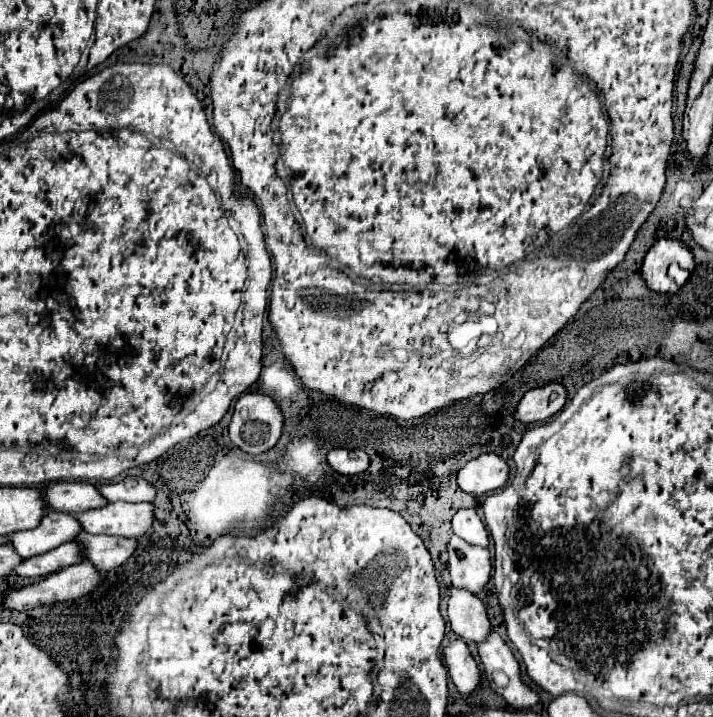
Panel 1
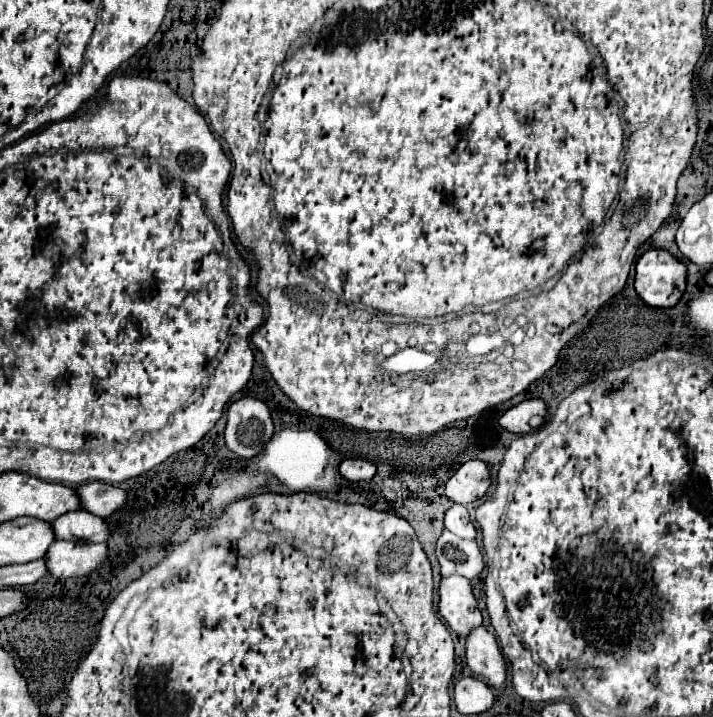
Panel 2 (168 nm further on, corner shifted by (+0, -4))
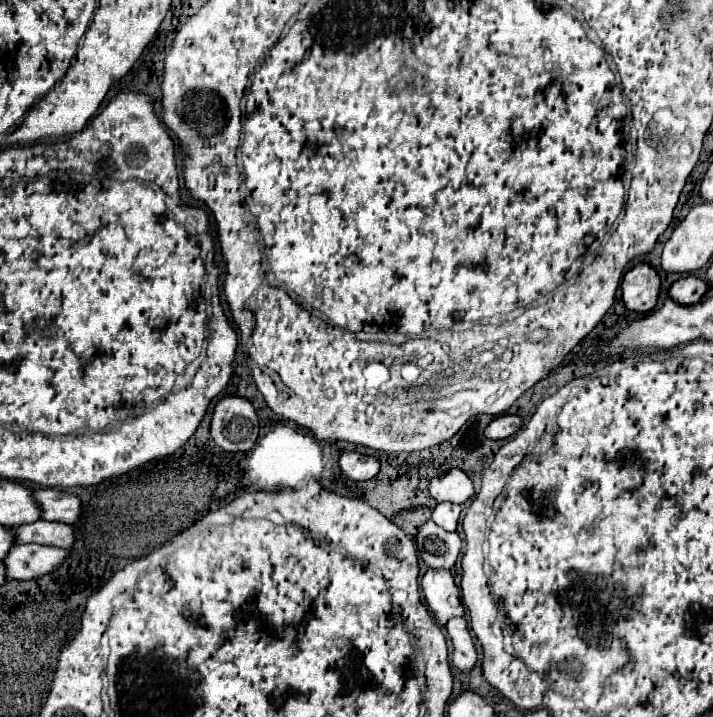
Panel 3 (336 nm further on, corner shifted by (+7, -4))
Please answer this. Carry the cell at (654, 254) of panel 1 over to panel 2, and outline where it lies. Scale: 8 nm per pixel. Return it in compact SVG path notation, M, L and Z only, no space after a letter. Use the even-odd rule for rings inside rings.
M647 250L637 260L635 290L653 308L671 308L685 292L685 264L667 250Z

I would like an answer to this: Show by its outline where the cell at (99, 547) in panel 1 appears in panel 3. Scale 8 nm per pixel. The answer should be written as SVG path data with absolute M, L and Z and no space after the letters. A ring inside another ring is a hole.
M22 544L10 550L4 564L8 568L10 580L32 580L58 570L70 558L70 554L72 550L56 546Z

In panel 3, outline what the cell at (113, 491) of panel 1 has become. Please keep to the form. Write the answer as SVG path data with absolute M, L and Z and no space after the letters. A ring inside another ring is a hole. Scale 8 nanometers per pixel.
M40 488L34 492L34 498L40 502L44 510L44 520L74 524L82 514L82 500L76 494L54 488Z

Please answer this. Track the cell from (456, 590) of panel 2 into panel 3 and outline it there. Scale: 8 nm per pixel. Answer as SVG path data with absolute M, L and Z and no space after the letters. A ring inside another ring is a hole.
M428 570L420 584L426 604L440 626L444 626L450 618L464 616L460 590L448 570Z

